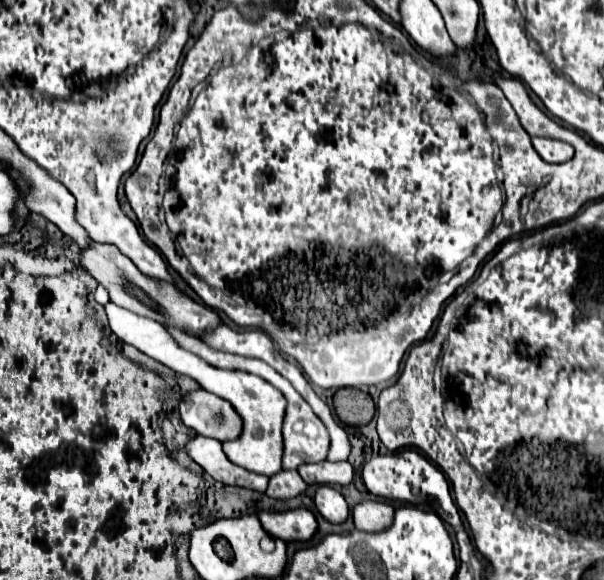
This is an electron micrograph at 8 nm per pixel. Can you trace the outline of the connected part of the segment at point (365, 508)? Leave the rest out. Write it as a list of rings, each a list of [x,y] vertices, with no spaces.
[[[380,497],[362,499],[352,509],[354,525],[358,529],[366,529],[366,531],[386,529],[386,525],[390,525],[392,515],[394,515],[394,507],[386,499],[380,499]]]

